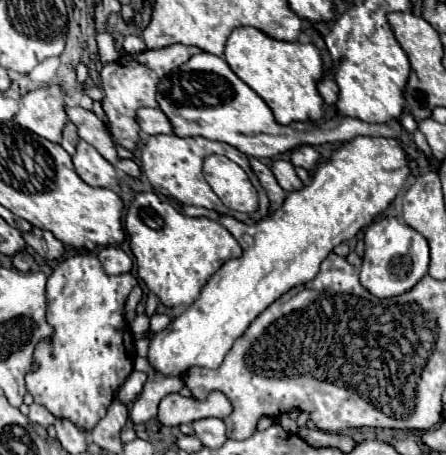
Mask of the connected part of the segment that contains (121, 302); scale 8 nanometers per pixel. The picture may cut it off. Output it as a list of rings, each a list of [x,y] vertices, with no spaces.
[[[95,253],[75,255],[53,267],[47,277],[47,323],[53,327],[53,335],[35,347],[33,361],[37,369],[27,373],[25,385],[33,399],[45,405],[55,417],[71,419],[77,427],[91,431],[133,371],[133,335],[125,321],[125,301],[137,284],[131,273],[107,275]]]

